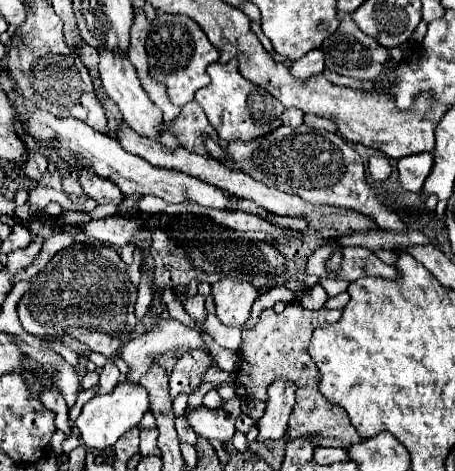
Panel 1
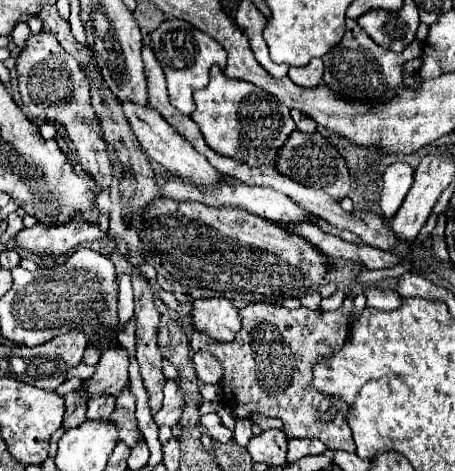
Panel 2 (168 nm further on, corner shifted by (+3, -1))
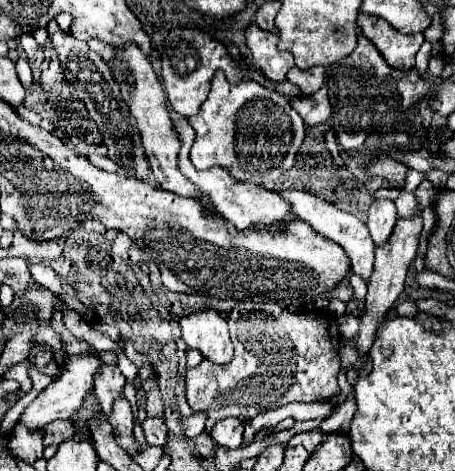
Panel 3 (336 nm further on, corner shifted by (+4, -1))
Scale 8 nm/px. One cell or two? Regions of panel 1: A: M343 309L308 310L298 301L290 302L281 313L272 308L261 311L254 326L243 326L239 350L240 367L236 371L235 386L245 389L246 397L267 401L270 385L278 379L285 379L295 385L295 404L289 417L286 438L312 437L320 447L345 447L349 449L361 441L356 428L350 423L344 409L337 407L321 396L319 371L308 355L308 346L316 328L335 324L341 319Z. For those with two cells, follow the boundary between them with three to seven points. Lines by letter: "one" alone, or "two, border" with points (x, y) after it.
A: one

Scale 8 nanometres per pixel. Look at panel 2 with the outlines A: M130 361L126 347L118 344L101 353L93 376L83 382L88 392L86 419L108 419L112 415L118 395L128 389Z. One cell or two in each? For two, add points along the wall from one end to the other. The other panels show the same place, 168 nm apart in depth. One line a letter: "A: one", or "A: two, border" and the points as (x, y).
A: two, border (88, 397), (97, 393), (110, 393), (116, 397)

